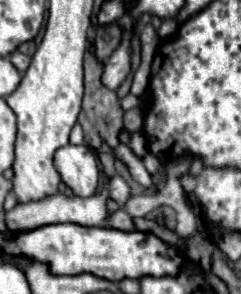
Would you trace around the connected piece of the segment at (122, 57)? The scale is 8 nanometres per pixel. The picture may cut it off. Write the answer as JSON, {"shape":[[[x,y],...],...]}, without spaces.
{"shape":[[[124,38],[118,50],[114,50],[112,56],[104,62],[102,84],[110,90],[116,90],[128,74],[130,74],[130,38]]]}

